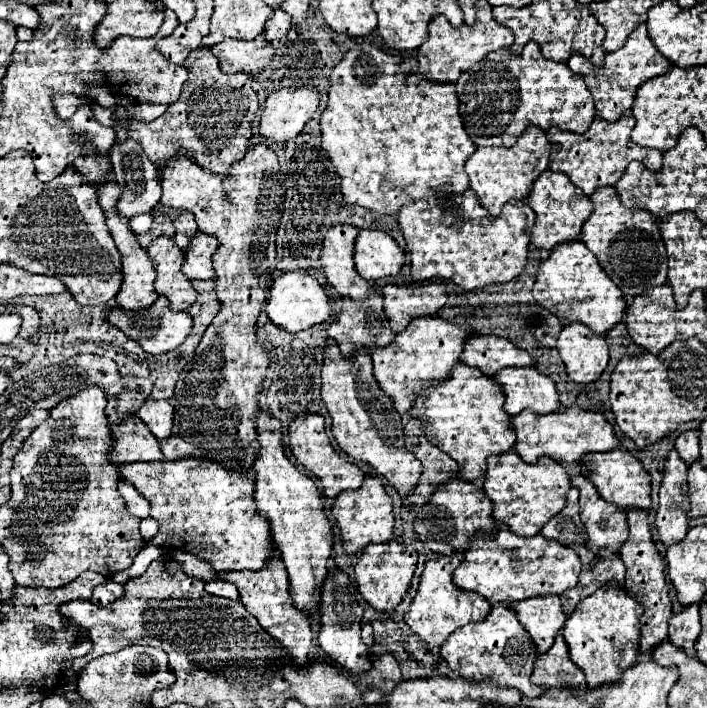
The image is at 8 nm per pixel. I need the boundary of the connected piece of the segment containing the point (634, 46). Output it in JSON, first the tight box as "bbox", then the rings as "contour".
{"bbox":[568,23,670,121],"contour":[[[642,23],[630,33],[630,39],[626,39],[626,43],[618,51],[606,53],[602,67],[594,67],[594,63],[590,63],[584,55],[578,55],[578,53],[574,53],[568,59],[568,67],[574,73],[584,75],[584,81],[596,103],[596,113],[606,121],[616,121],[632,107],[638,85],[642,85],[644,81],[648,81],[656,75],[666,73],[670,67],[670,61],[664,55],[660,55],[658,49],[652,45],[652,41],[646,33],[646,25]]]}

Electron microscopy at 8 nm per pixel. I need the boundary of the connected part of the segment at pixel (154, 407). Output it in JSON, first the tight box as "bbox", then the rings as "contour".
{"bbox":[136,401,174,439],"contour":[[[146,401],[136,413],[156,439],[166,439],[172,433],[172,415],[174,407],[168,401]]]}

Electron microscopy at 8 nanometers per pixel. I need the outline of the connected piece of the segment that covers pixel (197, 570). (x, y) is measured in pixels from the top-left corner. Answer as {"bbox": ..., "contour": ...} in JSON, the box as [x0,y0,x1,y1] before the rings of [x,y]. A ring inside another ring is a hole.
{"bbox":[174,551,212,581],"contour":[[[174,551],[174,559],[178,563],[182,563],[182,569],[188,573],[188,575],[194,575],[202,581],[210,581],[212,579],[212,569],[210,569],[210,563],[202,561],[202,559],[196,559],[194,555],[190,553],[184,553],[184,551]]]}

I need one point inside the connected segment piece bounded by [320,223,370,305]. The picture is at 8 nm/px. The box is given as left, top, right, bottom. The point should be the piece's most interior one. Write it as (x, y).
(337, 262)

